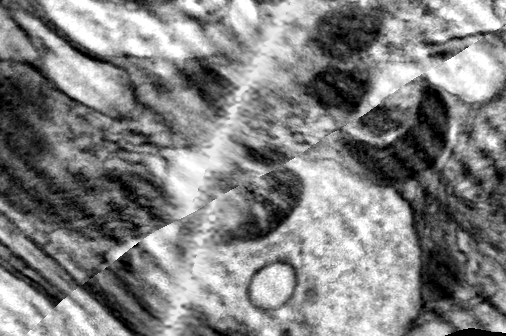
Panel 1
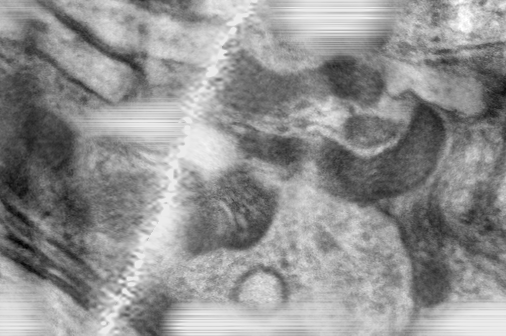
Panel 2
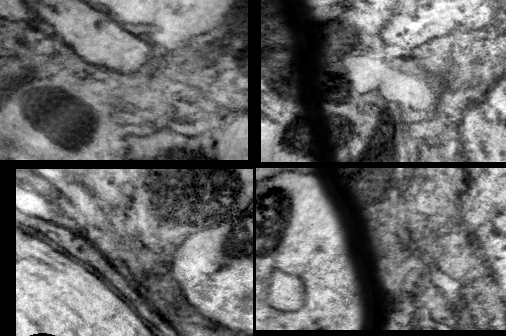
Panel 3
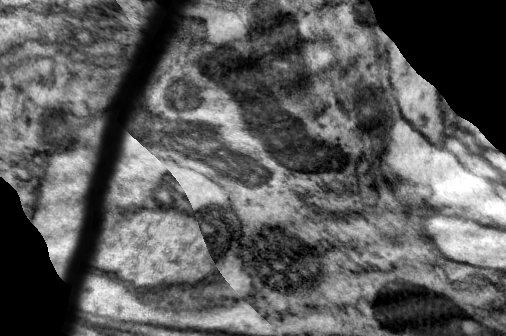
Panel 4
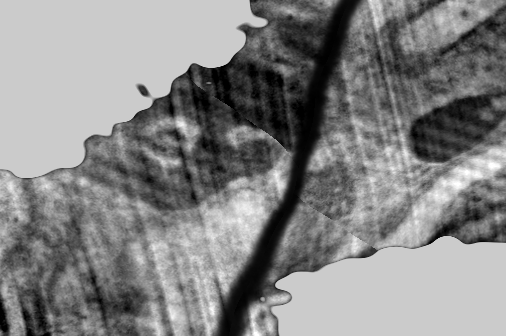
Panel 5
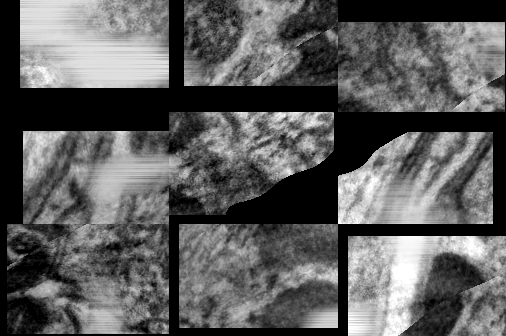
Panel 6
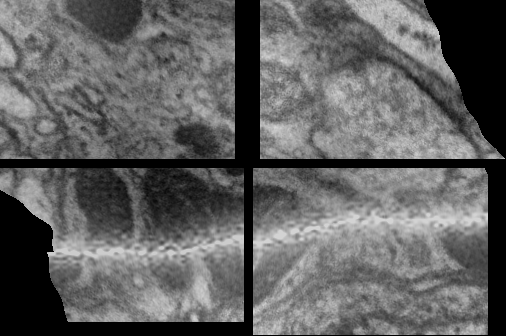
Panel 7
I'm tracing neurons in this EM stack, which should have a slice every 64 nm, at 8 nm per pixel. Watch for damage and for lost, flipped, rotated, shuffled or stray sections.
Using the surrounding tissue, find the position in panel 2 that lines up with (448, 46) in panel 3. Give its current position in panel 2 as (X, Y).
(468, 55)

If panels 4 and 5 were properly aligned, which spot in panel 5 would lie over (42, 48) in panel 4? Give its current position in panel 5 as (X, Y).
(45, 272)

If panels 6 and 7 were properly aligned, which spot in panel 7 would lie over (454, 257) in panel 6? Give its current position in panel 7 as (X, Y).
(141, 16)

